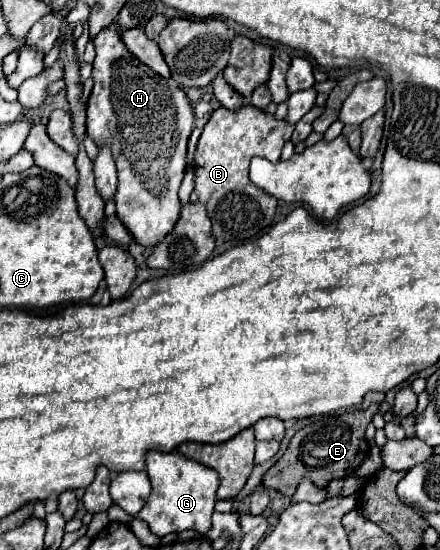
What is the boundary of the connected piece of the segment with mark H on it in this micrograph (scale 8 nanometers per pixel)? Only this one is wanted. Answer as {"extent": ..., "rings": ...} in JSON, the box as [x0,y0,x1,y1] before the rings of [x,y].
{"extent":[86,22,194,248],"rings":[[[114,22],[94,38],[94,90],[86,108],[86,130],[98,146],[110,146],[116,160],[118,188],[114,202],[118,218],[138,244],[154,248],[180,218],[178,188],[186,170],[186,146],[194,130],[194,112],[186,94],[142,64],[122,44],[120,34],[122,26]]]}

